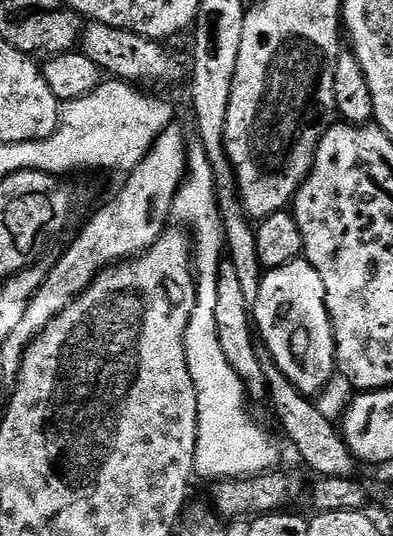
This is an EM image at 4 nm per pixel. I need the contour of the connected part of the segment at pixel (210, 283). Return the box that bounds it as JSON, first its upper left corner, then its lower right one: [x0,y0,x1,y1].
[172,143,280,480]

